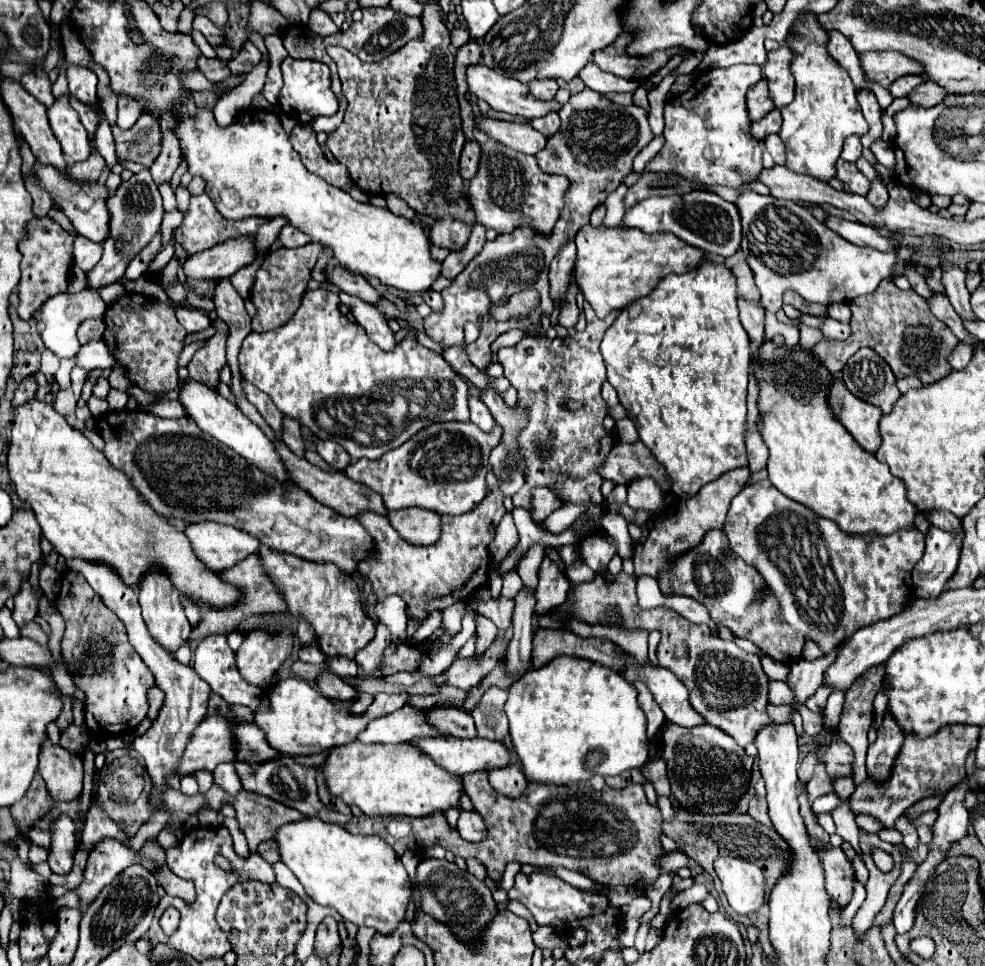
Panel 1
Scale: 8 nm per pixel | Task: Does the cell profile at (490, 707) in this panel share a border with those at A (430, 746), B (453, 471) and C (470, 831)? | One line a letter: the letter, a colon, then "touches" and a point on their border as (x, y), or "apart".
A: touches (490, 739)
B: apart
C: apart

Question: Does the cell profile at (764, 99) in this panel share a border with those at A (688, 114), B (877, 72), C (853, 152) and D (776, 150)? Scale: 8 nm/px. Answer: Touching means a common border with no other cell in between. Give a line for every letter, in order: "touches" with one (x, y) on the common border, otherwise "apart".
A: touches (746, 98)
B: apart
C: apart
D: apart

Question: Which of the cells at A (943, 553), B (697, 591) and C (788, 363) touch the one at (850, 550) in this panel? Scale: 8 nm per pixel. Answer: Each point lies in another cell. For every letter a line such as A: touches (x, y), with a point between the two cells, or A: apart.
A: touches (915, 565)
B: touches (759, 574)
C: touches (830, 519)

